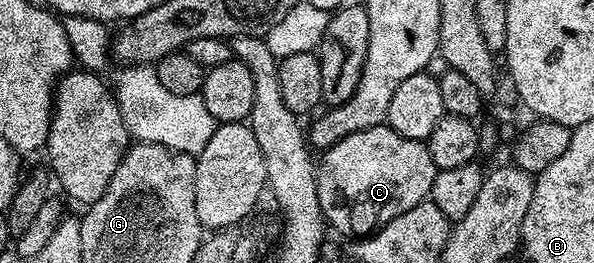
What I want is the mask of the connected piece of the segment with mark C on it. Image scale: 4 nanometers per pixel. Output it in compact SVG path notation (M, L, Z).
M382 123L355 131L339 143L324 150L322 159L316 166L317 170L317 198L321 204L321 210L326 222L333 225L341 233L350 233L350 238L364 239L381 229L391 219L403 215L403 211L411 211L419 202L426 200L433 186L433 180L437 174L435 163L431 159L431 151L424 141L407 139L399 135L388 124Z

